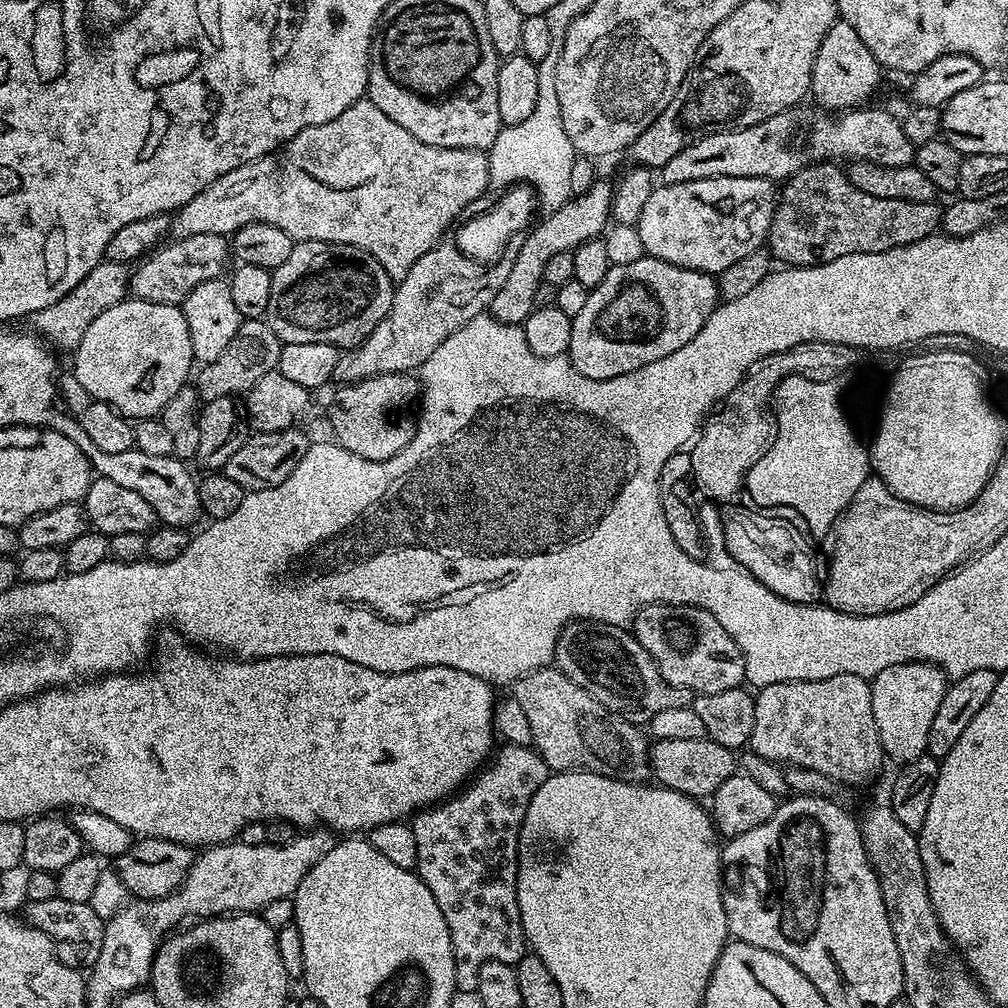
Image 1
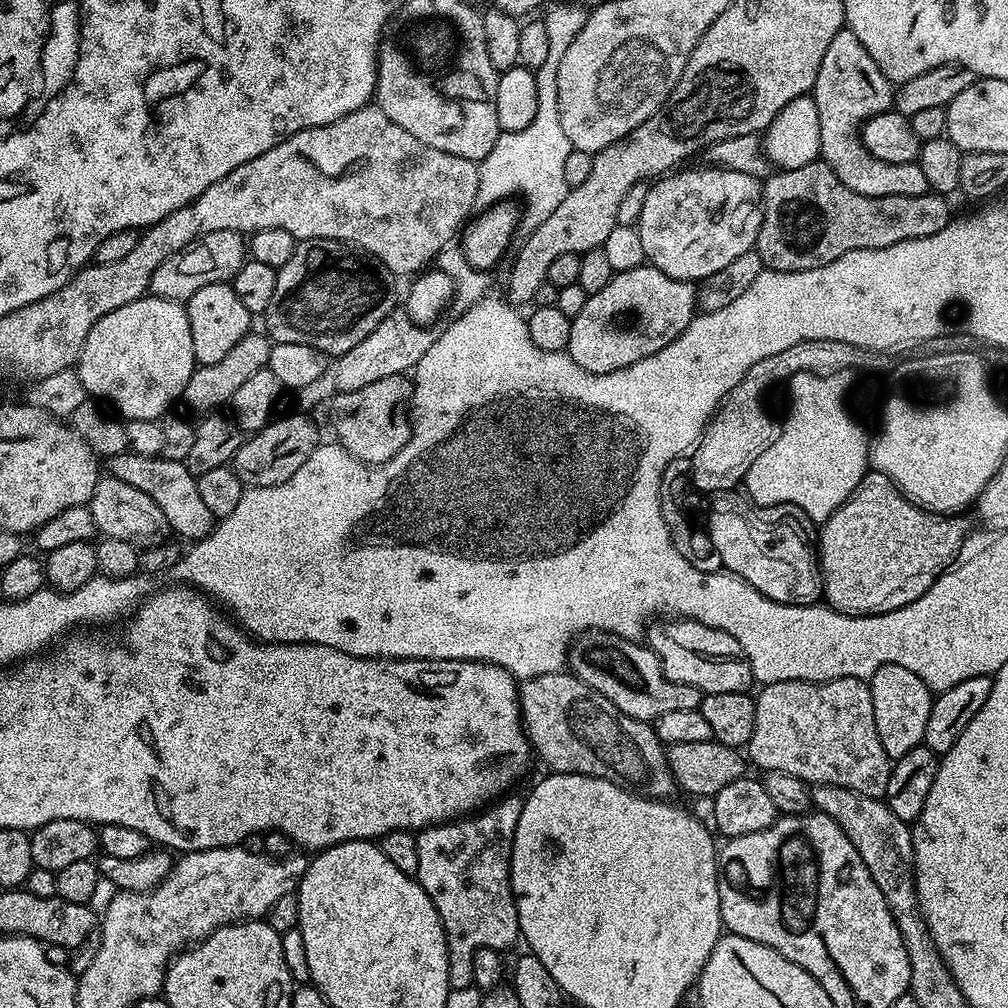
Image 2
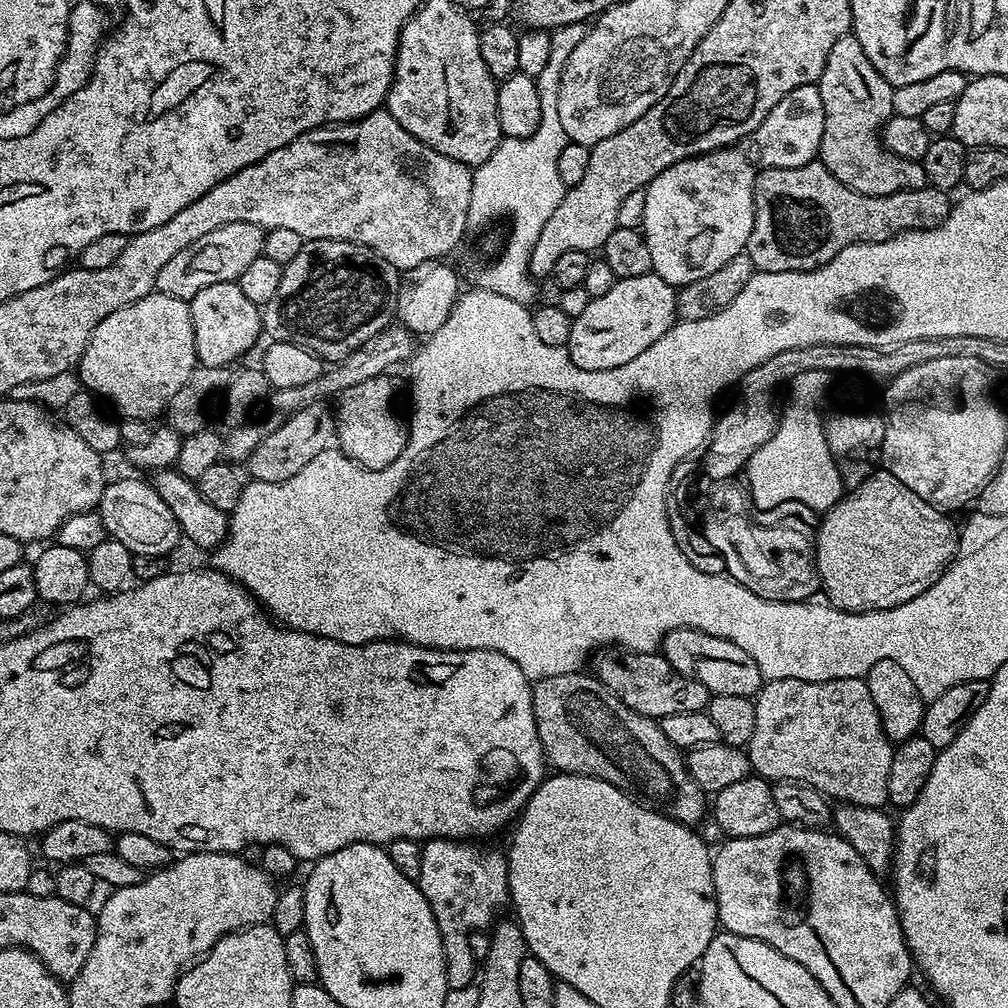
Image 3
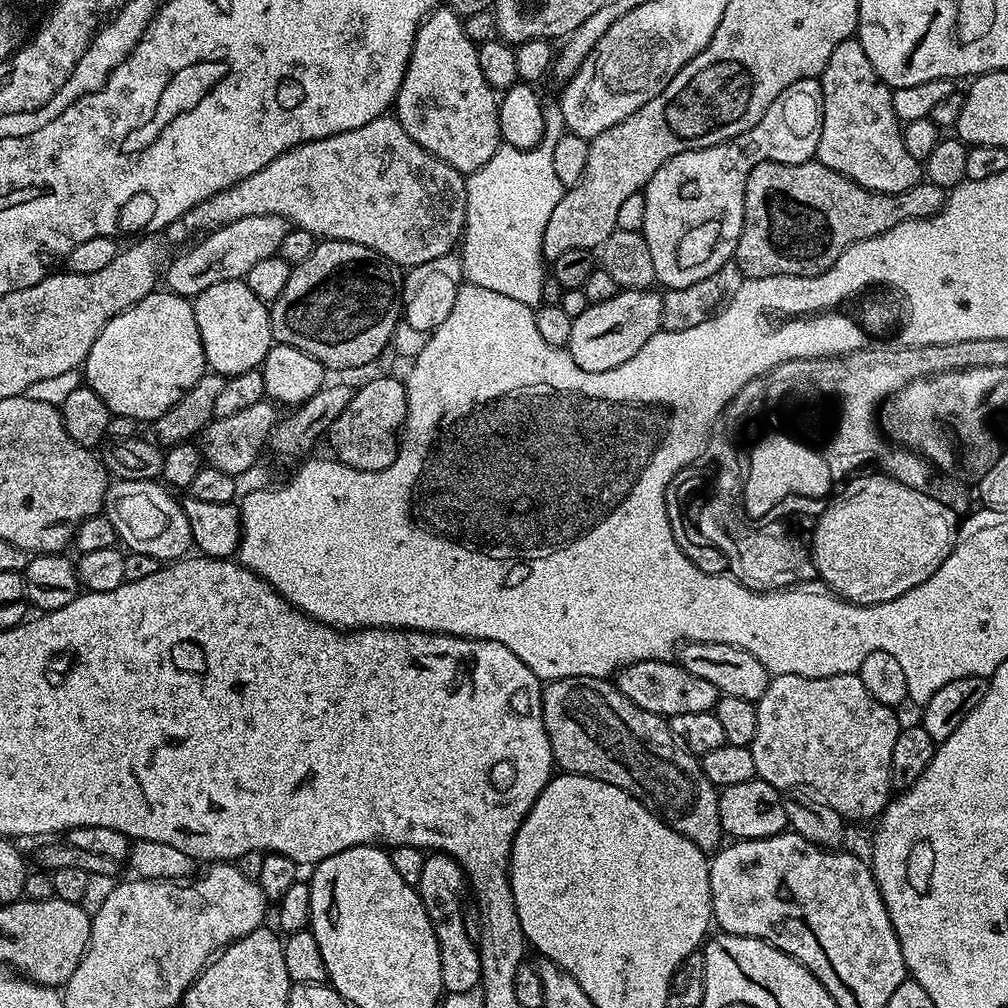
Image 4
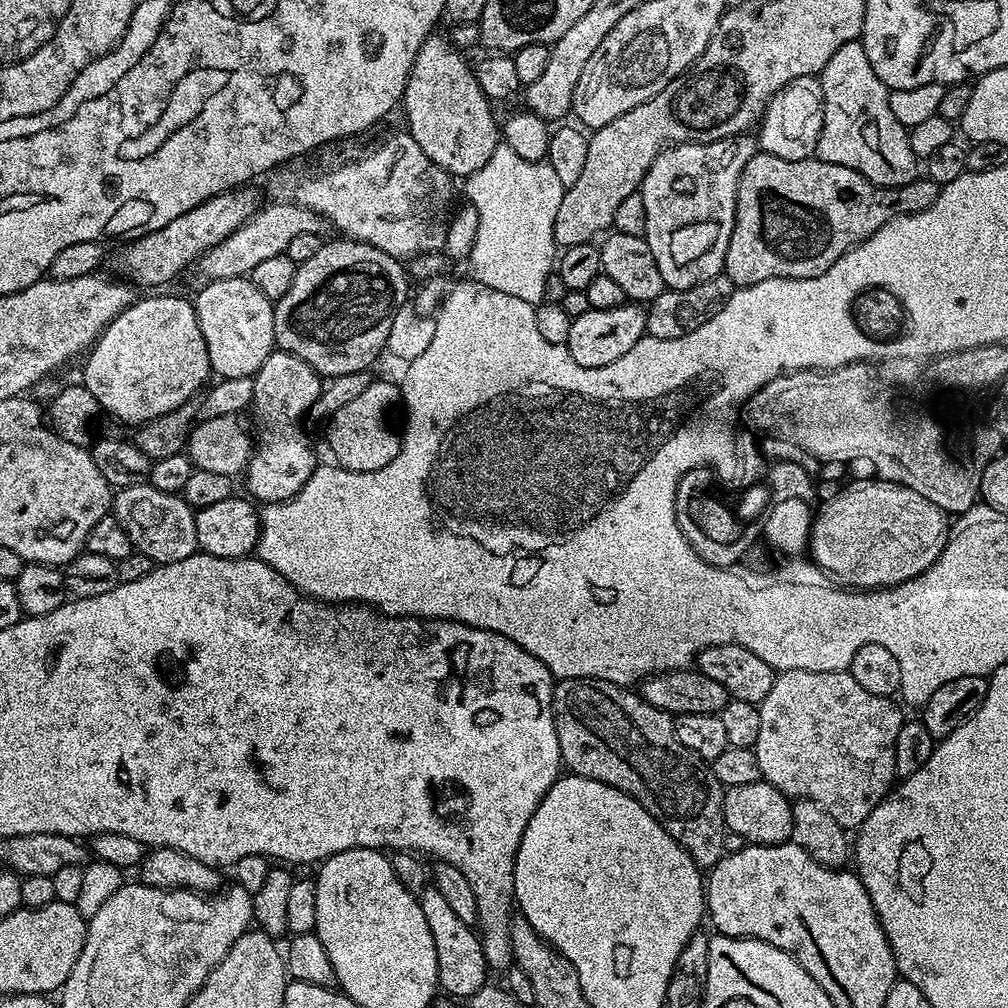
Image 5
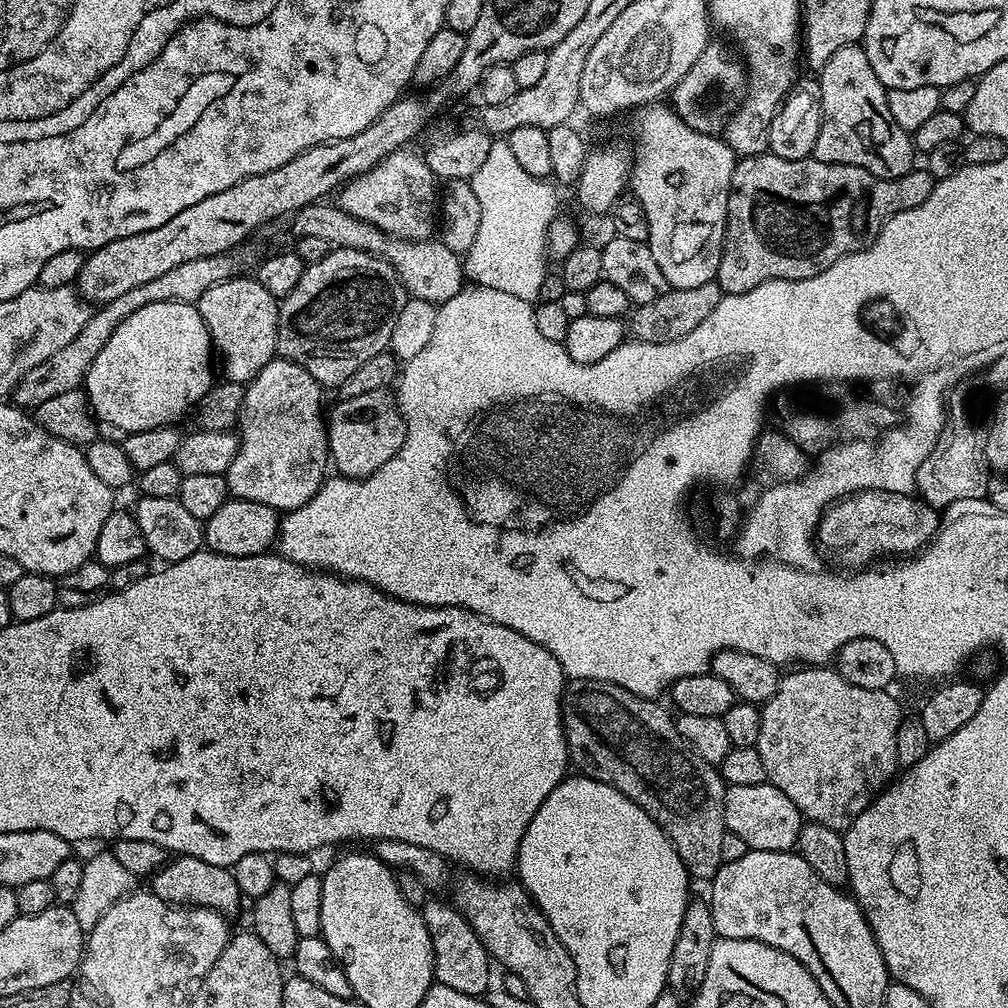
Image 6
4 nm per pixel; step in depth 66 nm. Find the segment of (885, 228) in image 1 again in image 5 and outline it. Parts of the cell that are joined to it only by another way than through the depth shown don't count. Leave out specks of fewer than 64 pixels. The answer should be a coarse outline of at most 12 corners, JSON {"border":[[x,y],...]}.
{"border":[[757,151],[723,275],[818,277],[941,185]]}

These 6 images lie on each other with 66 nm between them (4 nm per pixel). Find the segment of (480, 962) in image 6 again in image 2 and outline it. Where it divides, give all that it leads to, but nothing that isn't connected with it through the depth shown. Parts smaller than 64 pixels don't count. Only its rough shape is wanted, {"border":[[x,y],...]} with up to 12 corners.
{"border":[[523,799],[416,832],[415,879],[473,987],[491,924],[518,922],[512,847]]}

